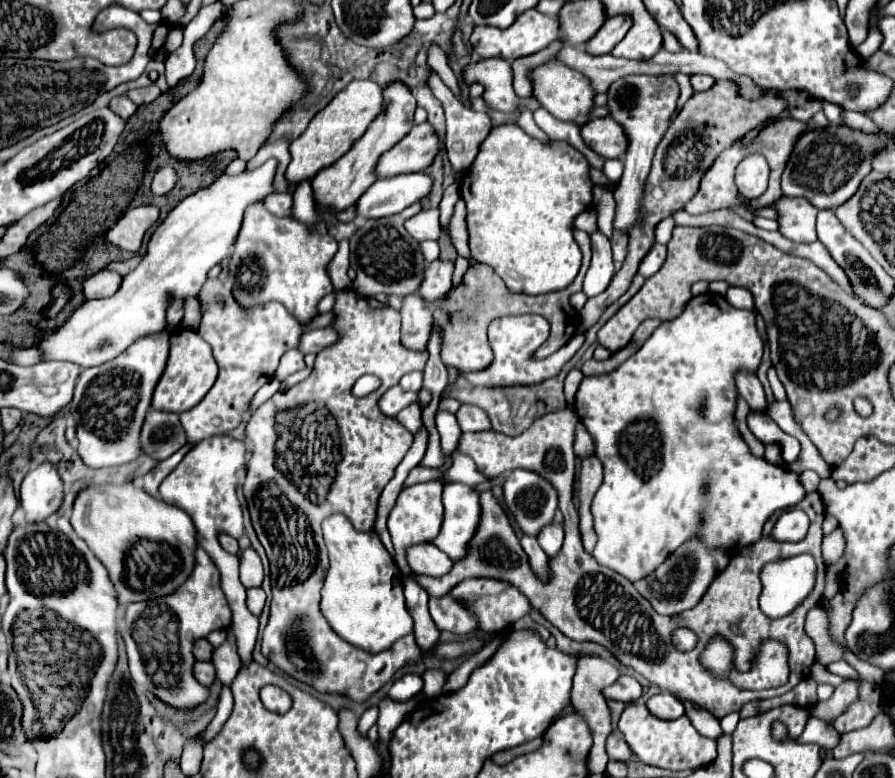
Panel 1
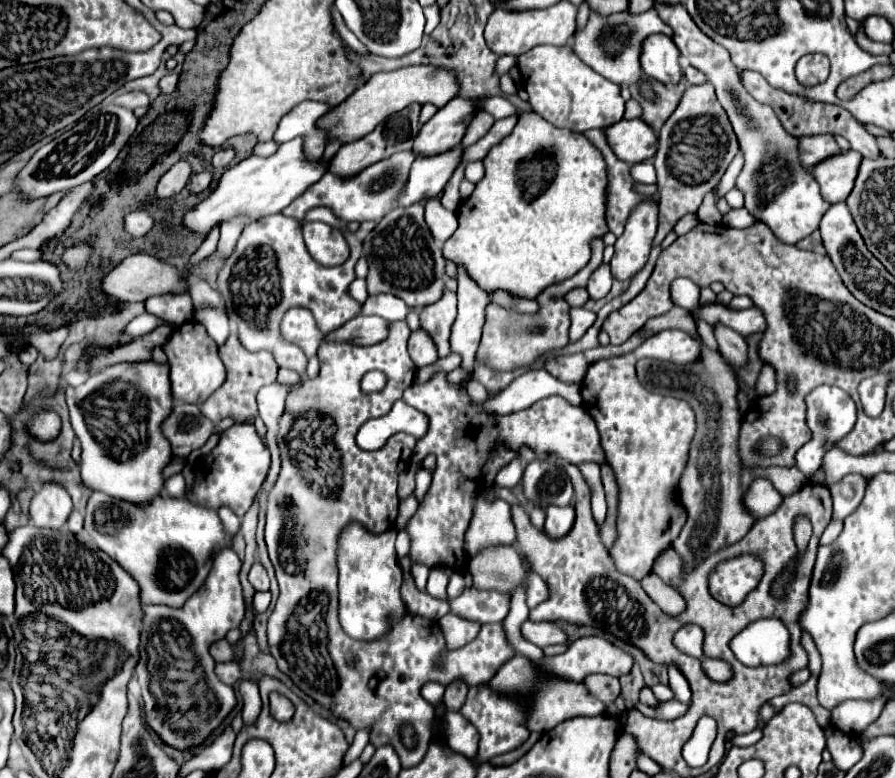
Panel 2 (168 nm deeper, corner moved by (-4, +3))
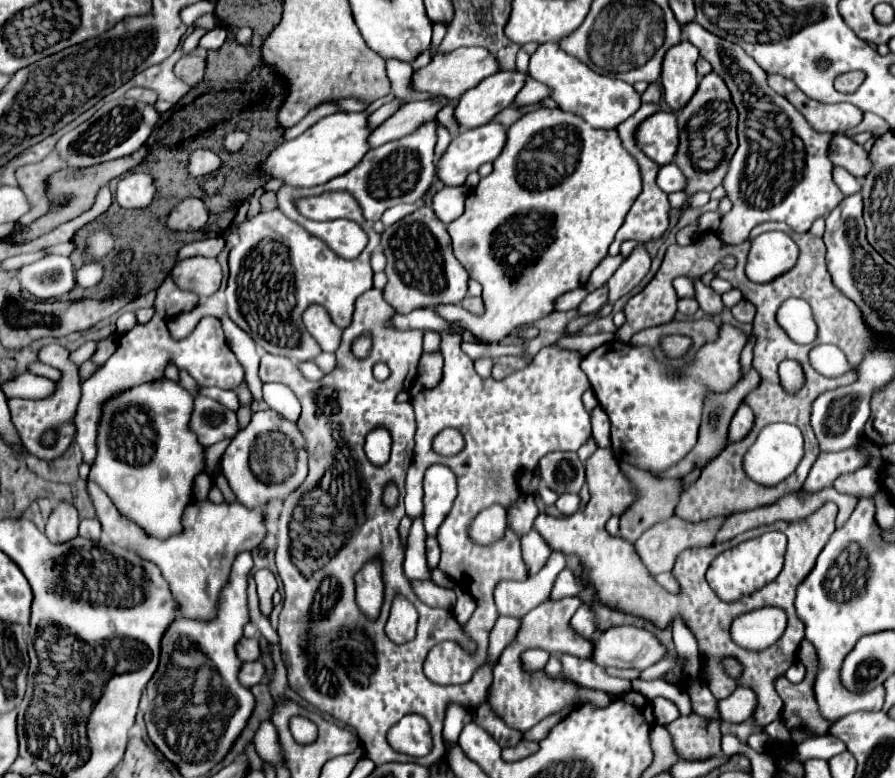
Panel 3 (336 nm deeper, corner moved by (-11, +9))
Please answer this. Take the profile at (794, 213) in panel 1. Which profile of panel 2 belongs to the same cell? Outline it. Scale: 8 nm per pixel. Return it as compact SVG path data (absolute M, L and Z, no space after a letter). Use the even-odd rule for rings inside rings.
M655 3L661 19L673 29L673 41L685 61L699 71L707 75L707 79L713 83L717 99L721 107L727 111L729 121L733 125L733 131L739 139L739 151L745 159L743 169L737 177L735 187L745 197L745 209L761 223L769 225L771 231L777 235L777 239L785 243L797 243L805 237L809 237L817 227L825 211L831 207L821 193L817 179L809 171L809 167L801 165L799 159L799 139L789 135L775 111L755 101L747 89L741 83L741 69L737 69L731 61L731 55L725 47L717 45L713 39L709 39L689 17L683 5L677 7L665 7L661 3Z

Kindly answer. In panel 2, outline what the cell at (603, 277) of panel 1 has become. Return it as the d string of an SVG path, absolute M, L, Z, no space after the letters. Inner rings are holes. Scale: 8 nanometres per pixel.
M599 265L599 269L589 277L589 283L587 283L587 291L589 291L589 297L591 299L603 299L609 289L611 289L611 275L609 275L609 265Z

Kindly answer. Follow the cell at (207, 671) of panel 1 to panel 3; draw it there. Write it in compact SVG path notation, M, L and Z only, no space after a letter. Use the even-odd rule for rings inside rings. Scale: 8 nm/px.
M260 661L242 663L242 667L240 667L240 683L244 687L252 687L252 685L260 683L262 675L264 675L264 665Z

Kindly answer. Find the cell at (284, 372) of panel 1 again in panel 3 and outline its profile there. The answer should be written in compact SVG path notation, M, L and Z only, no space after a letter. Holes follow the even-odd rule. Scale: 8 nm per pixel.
M334 191L330 193L330 197L338 197L338 199L346 199L346 219L352 219L354 223L358 223L366 235L368 235L368 245L366 249L352 261L340 259L326 243L322 243L318 237L310 235L304 227L300 227L296 221L284 217L278 209L274 211L260 211L258 215L254 215L252 219L244 221L238 227L238 235L240 235L240 243L230 251L228 255L228 267L230 267L230 275L228 275L228 285L226 285L226 301L228 301L228 317L248 335L252 335L252 339L256 341L256 345L264 347L268 353L272 355L282 355L282 357L290 357L290 359L298 359L298 361L312 361L320 355L320 345L316 343L316 339L304 329L302 325L302 311L312 305L318 303L324 309L328 309L332 321L338 327L348 327L352 321L352 313L354 313L354 303L356 299L366 293L368 289L372 289L372 269L370 269L370 253L378 247L380 243L380 235L372 229L372 223L364 219L360 205L344 191Z

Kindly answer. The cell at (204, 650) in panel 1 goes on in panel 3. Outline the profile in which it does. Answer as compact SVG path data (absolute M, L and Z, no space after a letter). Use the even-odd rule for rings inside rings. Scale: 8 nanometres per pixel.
M242 637L240 643L236 645L236 655L240 657L240 661L256 661L260 657L260 645L258 645L258 641Z

